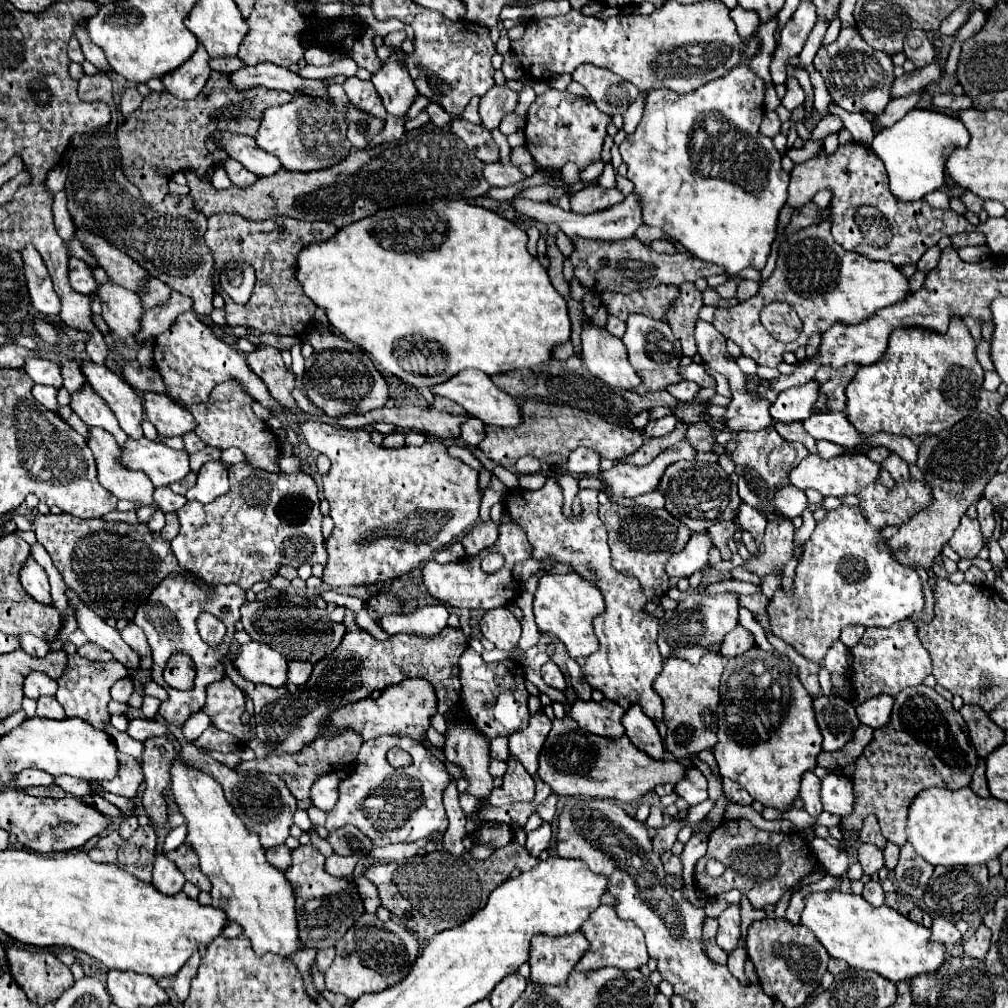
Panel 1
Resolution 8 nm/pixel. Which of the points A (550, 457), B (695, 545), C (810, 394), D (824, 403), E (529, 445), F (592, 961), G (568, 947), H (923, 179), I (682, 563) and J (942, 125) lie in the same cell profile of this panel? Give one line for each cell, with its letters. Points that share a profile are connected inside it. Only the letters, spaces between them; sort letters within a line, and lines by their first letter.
A E
B I
C
D
F
G
H J

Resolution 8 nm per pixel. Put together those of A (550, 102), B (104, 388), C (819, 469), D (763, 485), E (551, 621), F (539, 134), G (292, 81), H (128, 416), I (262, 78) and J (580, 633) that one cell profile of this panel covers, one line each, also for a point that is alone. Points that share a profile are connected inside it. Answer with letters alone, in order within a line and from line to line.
A F
B H
C
D
E J
G I

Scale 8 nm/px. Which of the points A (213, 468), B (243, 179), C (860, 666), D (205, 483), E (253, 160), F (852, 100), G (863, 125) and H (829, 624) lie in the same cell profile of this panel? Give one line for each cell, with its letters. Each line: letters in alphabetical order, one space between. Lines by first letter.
A D
B
C
E
F
G
H

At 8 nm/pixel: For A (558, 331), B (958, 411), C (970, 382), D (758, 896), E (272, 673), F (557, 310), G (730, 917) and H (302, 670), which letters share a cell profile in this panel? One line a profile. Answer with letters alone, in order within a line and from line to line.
A F
B C
D
E
G
H

